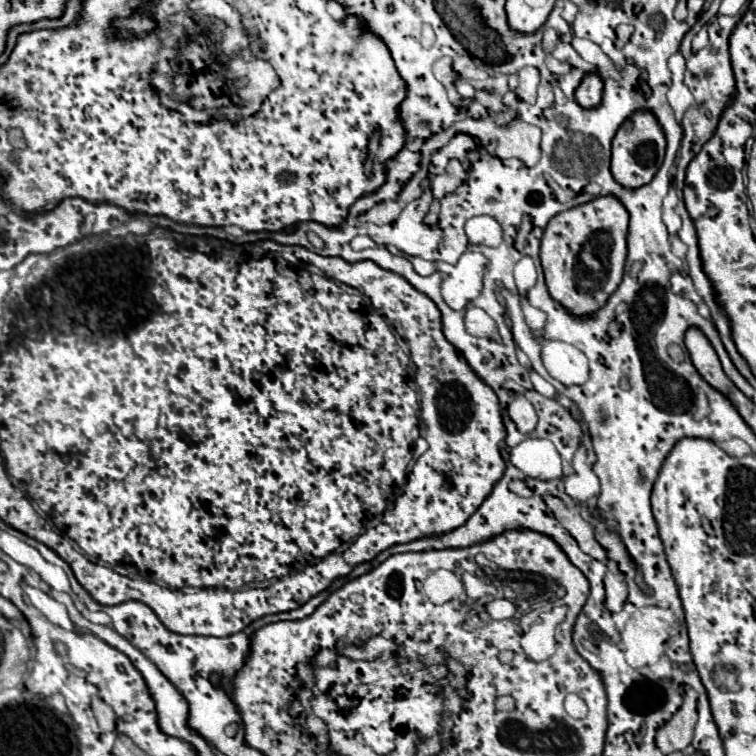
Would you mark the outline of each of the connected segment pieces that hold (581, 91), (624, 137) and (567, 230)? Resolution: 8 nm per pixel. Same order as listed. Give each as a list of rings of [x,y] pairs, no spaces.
[[[588,73],[576,89],[576,101],[582,107],[596,107],[600,103],[602,89],[604,89],[602,77],[598,73]]]
[[[636,111],[628,121],[622,123],[616,137],[612,139],[612,175],[614,179],[628,187],[640,187],[650,183],[650,179],[656,175],[664,161],[666,151],[666,137],[662,133],[662,127],[658,125],[658,119],[650,111]]]
[[[606,195],[562,211],[546,225],[540,247],[546,285],[550,295],[574,315],[590,315],[600,309],[622,281],[628,221],[630,213],[618,197]]]

